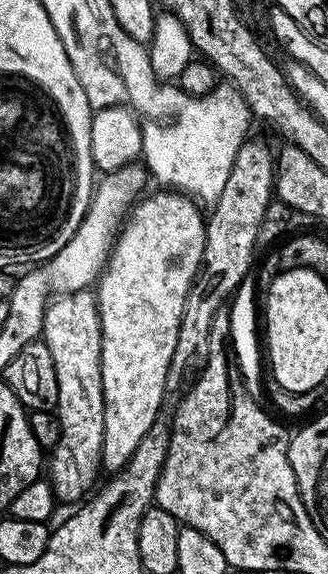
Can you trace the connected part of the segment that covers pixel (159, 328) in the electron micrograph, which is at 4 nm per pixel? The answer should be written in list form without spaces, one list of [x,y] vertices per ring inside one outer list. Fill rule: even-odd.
[[[169,188],[158,191],[150,198],[142,197],[132,207],[95,286],[101,321],[101,379],[105,401],[101,465],[109,472],[123,469],[127,460],[131,460],[131,452],[139,448],[139,440],[147,436],[147,428],[151,428],[153,421],[162,413],[165,381],[171,377],[169,365],[173,358],[178,357],[177,337],[185,316],[185,301],[205,260],[207,218],[204,213],[201,215],[202,207],[188,194],[174,192]]]

